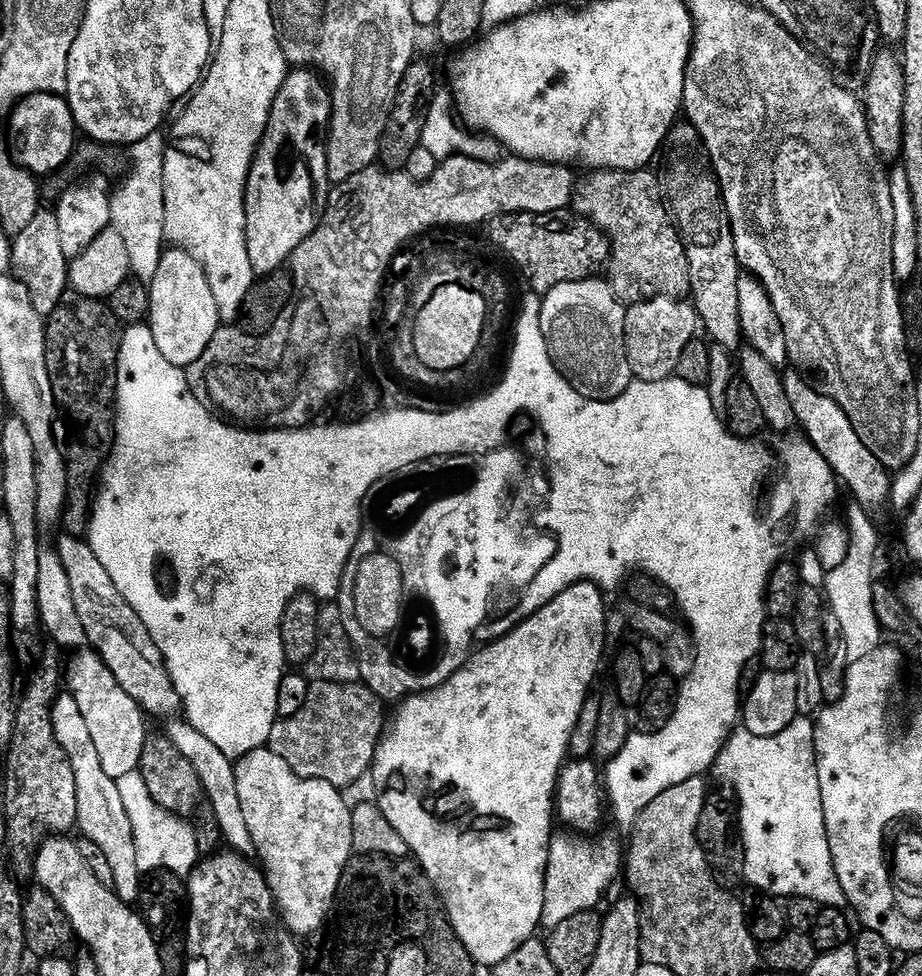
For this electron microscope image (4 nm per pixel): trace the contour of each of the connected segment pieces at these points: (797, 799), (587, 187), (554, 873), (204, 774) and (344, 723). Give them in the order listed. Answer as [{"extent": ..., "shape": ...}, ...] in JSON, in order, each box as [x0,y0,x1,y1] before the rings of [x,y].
[{"extent":[714,718,848,908],"shape":[[[798,718],[782,734],[773,736],[759,736],[750,734],[747,730],[733,731],[728,737],[724,748],[720,751],[720,757],[716,759],[714,772],[717,772],[726,783],[732,784],[736,791],[734,795],[735,803],[738,805],[738,823],[740,834],[744,842],[744,880],[747,881],[753,889],[768,893],[769,896],[777,898],[810,898],[826,908],[848,908],[848,899],[838,882],[838,874],[834,870],[834,858],[830,854],[830,842],[826,834],[826,818],[822,810],[822,786],[818,782],[818,766],[816,765],[816,725],[811,719]]]},{"extent":[571,170,692,305],"shape":[[[596,170],[584,181],[575,185],[572,193],[571,207],[575,215],[584,216],[591,224],[600,229],[608,238],[610,259],[606,264],[607,279],[621,298],[628,296],[627,303],[634,305],[642,300],[653,300],[665,296],[671,300],[687,297],[692,291],[690,282],[690,266],[688,251],[684,249],[684,241],[680,239],[679,231],[670,215],[670,209],[662,195],[662,180],[652,170],[637,170],[635,172],[614,172],[611,170]]]},{"extent":[541,836,622,929],"shape":[[[576,836],[553,839],[548,848],[548,869],[546,870],[546,890],[542,902],[541,925],[545,929],[557,928],[566,918],[599,909],[600,899],[608,892],[608,887],[622,872],[622,848],[612,840],[579,840]]]},{"extent":[166,722,253,854],"shape":[[[178,722],[169,723],[172,725],[166,728],[166,735],[172,739],[174,746],[178,746],[178,750],[182,750],[182,754],[186,754],[186,758],[190,758],[200,779],[203,795],[214,804],[218,826],[221,828],[221,834],[227,847],[241,854],[251,853],[253,851],[252,835],[250,830],[246,830],[246,817],[242,814],[242,802],[238,802],[238,782],[236,781],[234,761],[226,758],[226,754],[222,754],[222,750],[218,750],[218,746],[214,746],[214,742],[210,742],[210,738],[206,738],[206,734],[194,730],[191,724],[174,723]]]},{"extent":[267,681,386,790],"shape":[[[313,681],[304,707],[290,717],[277,719],[267,747],[299,777],[326,781],[341,790],[369,773],[386,728],[384,701],[362,682]]]}]

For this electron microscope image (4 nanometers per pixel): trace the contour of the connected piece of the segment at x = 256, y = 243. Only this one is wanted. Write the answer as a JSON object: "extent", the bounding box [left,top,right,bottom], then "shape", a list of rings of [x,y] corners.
{"extent":[244,70,332,277],"shape":[[[292,70],[288,77],[282,82],[282,90],[274,98],[274,106],[270,110],[268,128],[256,149],[256,156],[252,160],[252,169],[248,175],[248,189],[244,191],[244,209],[246,210],[246,254],[250,254],[250,266],[257,277],[269,276],[272,272],[279,272],[291,261],[294,250],[310,238],[310,234],[320,223],[320,217],[324,215],[328,207],[328,194],[330,191],[330,181],[328,178],[328,150],[326,147],[325,129],[332,122],[332,94],[329,85],[315,71],[312,70]]]}

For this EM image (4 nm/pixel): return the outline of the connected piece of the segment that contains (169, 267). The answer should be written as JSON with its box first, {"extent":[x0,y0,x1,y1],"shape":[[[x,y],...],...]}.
{"extent":[146,251,222,370],"shape":[[[165,251],[148,288],[148,297],[150,306],[146,320],[154,334],[154,342],[158,342],[158,350],[162,350],[166,362],[186,370],[202,358],[202,350],[210,346],[210,338],[222,327],[218,302],[214,302],[214,290],[210,290],[204,268],[185,252]]]}

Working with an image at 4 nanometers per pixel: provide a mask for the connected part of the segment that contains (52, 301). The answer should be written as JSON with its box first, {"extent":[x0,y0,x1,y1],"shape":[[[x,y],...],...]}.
{"extent":[11,210,70,318],"shape":[[[41,210],[20,235],[13,237],[11,266],[15,277],[22,284],[26,284],[36,312],[43,318],[52,314],[70,286],[68,283],[70,262],[62,251],[58,220],[53,211]]]}

